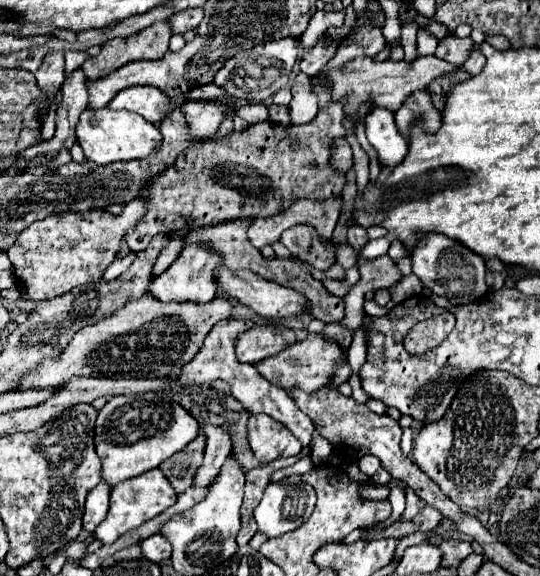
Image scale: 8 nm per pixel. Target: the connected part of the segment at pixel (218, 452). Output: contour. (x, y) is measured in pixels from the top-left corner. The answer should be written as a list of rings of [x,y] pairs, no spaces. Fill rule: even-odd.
[[[207,424],[207,426],[203,426],[203,430],[207,436],[207,450],[205,450],[203,464],[199,466],[199,470],[195,474],[195,486],[205,486],[213,478],[217,478],[225,458],[233,450],[233,438],[223,426]]]

